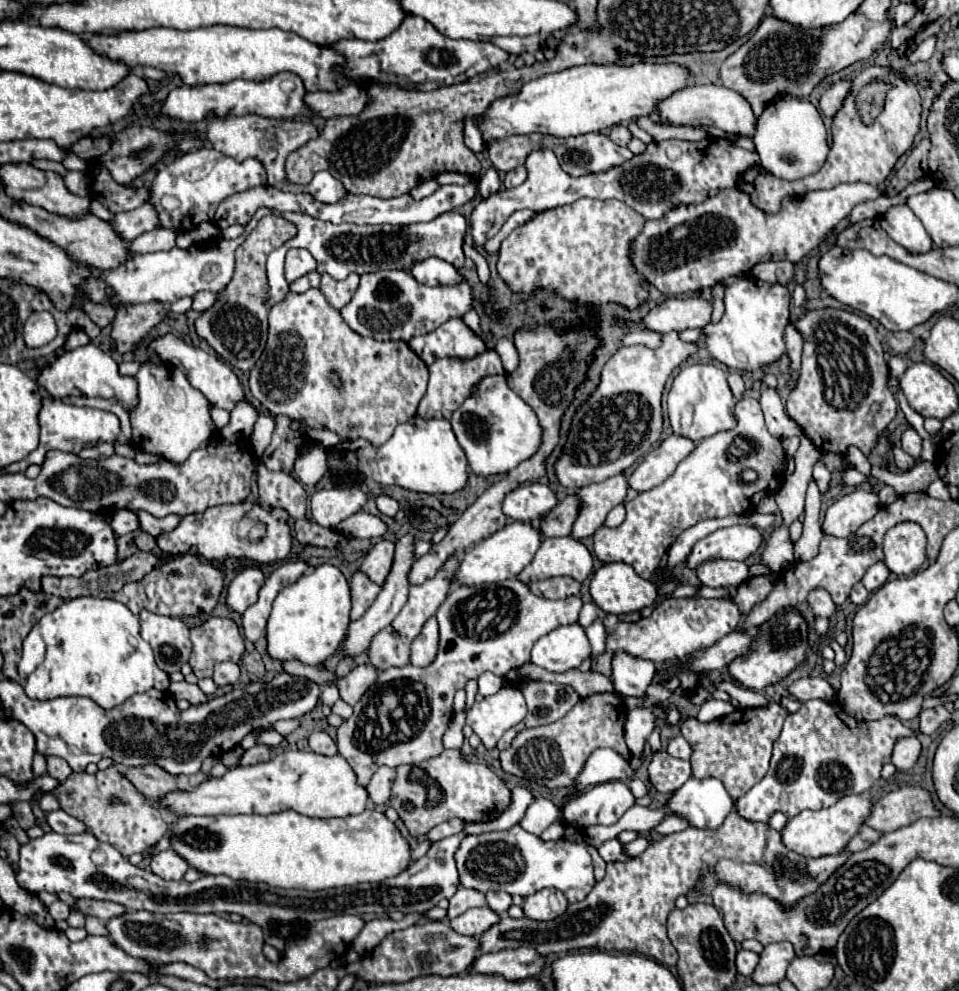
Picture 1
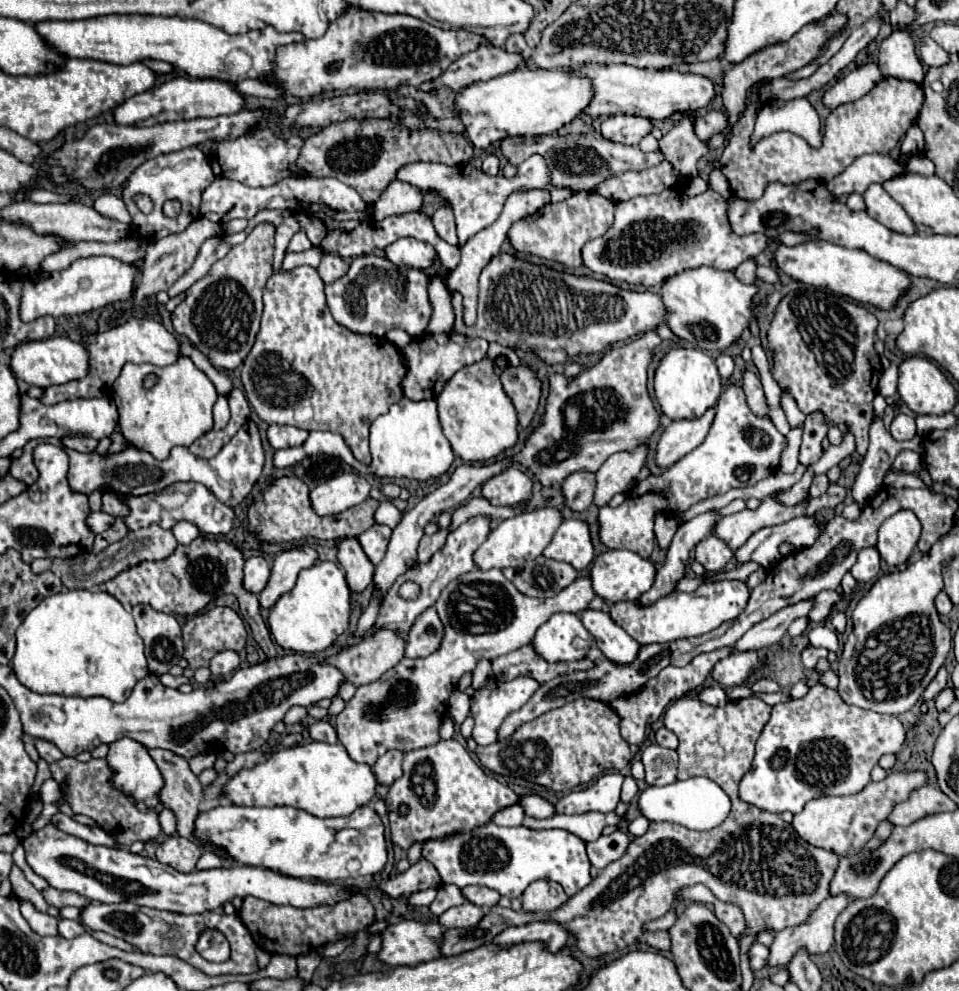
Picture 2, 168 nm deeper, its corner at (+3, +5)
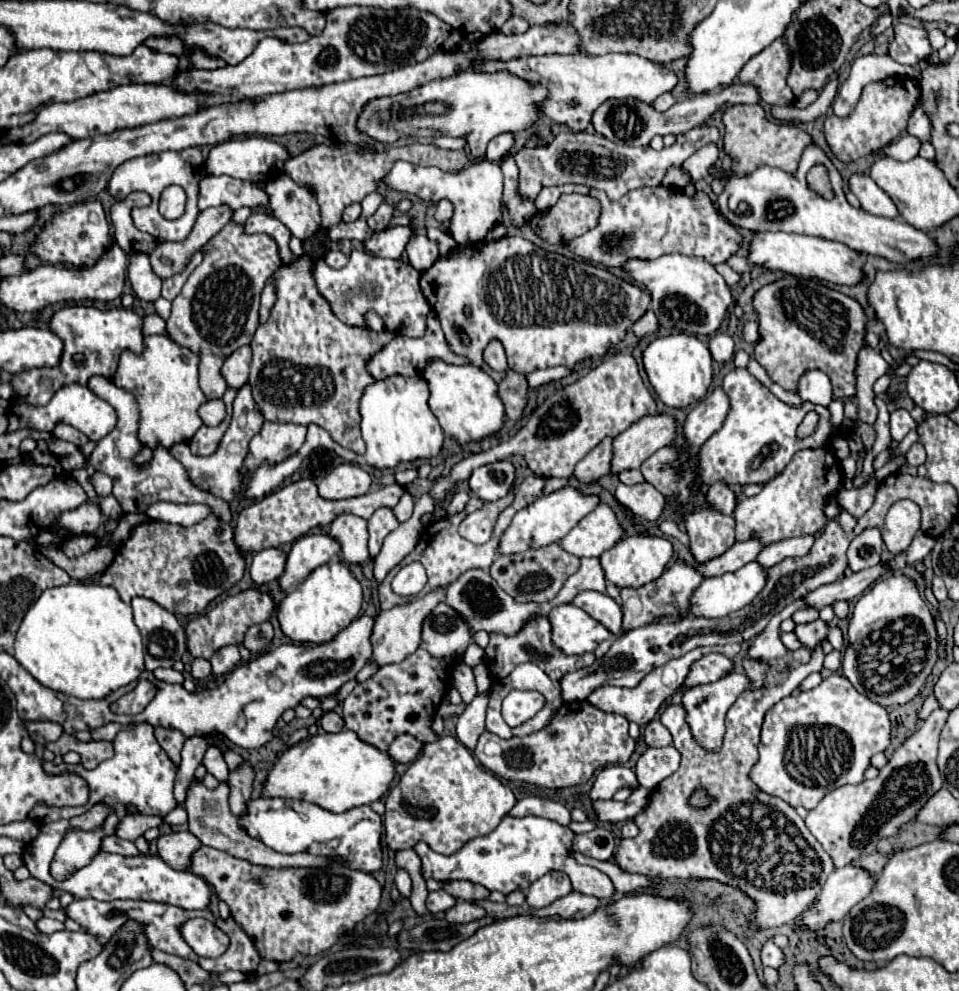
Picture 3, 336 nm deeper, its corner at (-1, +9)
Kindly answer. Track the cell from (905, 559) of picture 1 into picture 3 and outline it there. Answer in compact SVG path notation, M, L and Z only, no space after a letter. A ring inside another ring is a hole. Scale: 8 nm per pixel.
M911 500L895 502L885 520L885 546L891 554L901 554L909 548L913 536L921 528L921 510Z

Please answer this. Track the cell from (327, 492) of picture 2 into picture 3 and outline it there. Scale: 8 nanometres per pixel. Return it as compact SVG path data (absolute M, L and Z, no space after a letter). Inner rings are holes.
M341 464L319 482L319 494L325 500L343 500L363 496L371 488L371 476L355 464Z

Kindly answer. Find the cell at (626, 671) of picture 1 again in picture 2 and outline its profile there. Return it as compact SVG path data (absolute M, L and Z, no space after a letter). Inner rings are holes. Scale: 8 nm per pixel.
M585 608L581 612L581 620L585 628L591 632L591 636L595 638L605 658L621 664L629 664L635 660L641 644L633 640L619 624L615 624L609 612Z

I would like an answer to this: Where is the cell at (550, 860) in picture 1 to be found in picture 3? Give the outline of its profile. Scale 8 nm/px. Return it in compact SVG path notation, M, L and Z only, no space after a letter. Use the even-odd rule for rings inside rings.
M505 816L493 832L469 840L461 850L457 850L451 856L441 856L433 852L425 842L415 844L413 850L421 858L423 876L439 880L439 882L469 880L489 890L511 894L515 890L525 892L533 880L545 876L551 870L561 870L569 876L575 892L585 892L587 896L597 896L601 902L609 902L615 894L613 882L597 868L581 866L573 858L573 836L575 836L573 830L547 818Z

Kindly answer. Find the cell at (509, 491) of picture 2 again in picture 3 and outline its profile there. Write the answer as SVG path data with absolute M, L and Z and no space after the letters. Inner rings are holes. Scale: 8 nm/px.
M503 460L477 468L469 478L469 486L483 502L495 502L509 494L515 478L515 466L509 460Z

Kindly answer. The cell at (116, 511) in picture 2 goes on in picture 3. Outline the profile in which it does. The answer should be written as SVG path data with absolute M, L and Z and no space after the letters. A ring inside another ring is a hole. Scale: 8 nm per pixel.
M97 472L97 474L91 478L91 482L93 482L93 486L95 486L97 494L101 494L101 496L107 496L107 494L111 494L113 482L111 482L111 478L109 478L109 476L105 476L105 474Z

